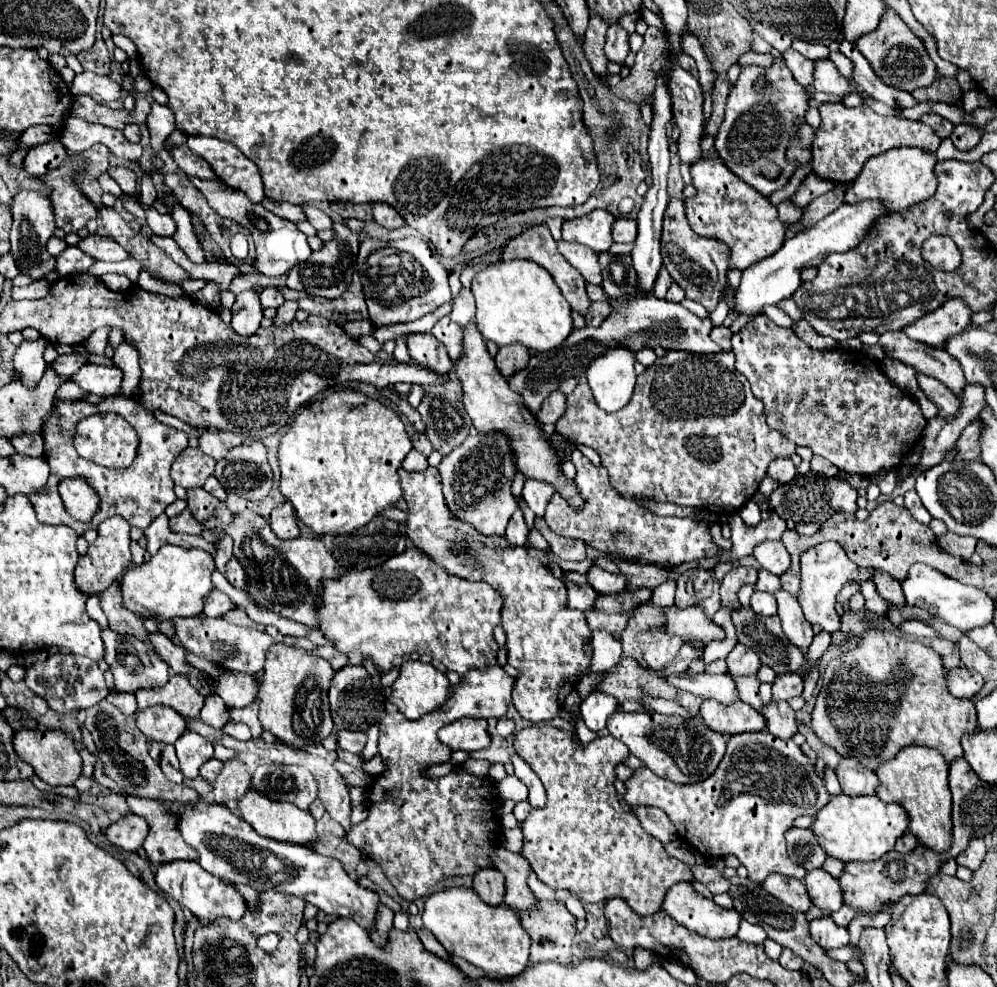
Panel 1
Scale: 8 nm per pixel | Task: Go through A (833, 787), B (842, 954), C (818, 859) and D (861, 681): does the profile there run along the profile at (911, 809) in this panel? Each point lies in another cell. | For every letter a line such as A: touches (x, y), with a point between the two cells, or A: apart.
A: apart
B: apart
C: apart
D: touches (915, 745)

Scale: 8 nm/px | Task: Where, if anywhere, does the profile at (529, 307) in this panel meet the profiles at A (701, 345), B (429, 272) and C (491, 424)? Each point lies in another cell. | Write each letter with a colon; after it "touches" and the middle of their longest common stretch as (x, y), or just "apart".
A: touches (558, 345)
B: apart
C: touches (479, 331)

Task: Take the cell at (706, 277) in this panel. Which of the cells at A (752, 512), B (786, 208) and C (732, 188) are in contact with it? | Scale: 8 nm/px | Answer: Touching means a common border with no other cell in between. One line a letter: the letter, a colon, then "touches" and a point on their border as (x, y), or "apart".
A: apart
B: apart
C: touches (707, 236)

